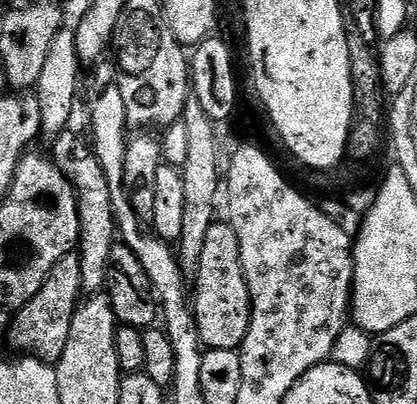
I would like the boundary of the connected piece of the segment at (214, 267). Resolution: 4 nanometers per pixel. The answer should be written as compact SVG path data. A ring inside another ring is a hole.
M214 222L206 230L202 241L202 254L198 258L196 293L191 293L190 307L196 317L196 330L205 349L236 350L246 338L252 321L252 303L248 294L248 283L240 262L240 247L231 223Z

